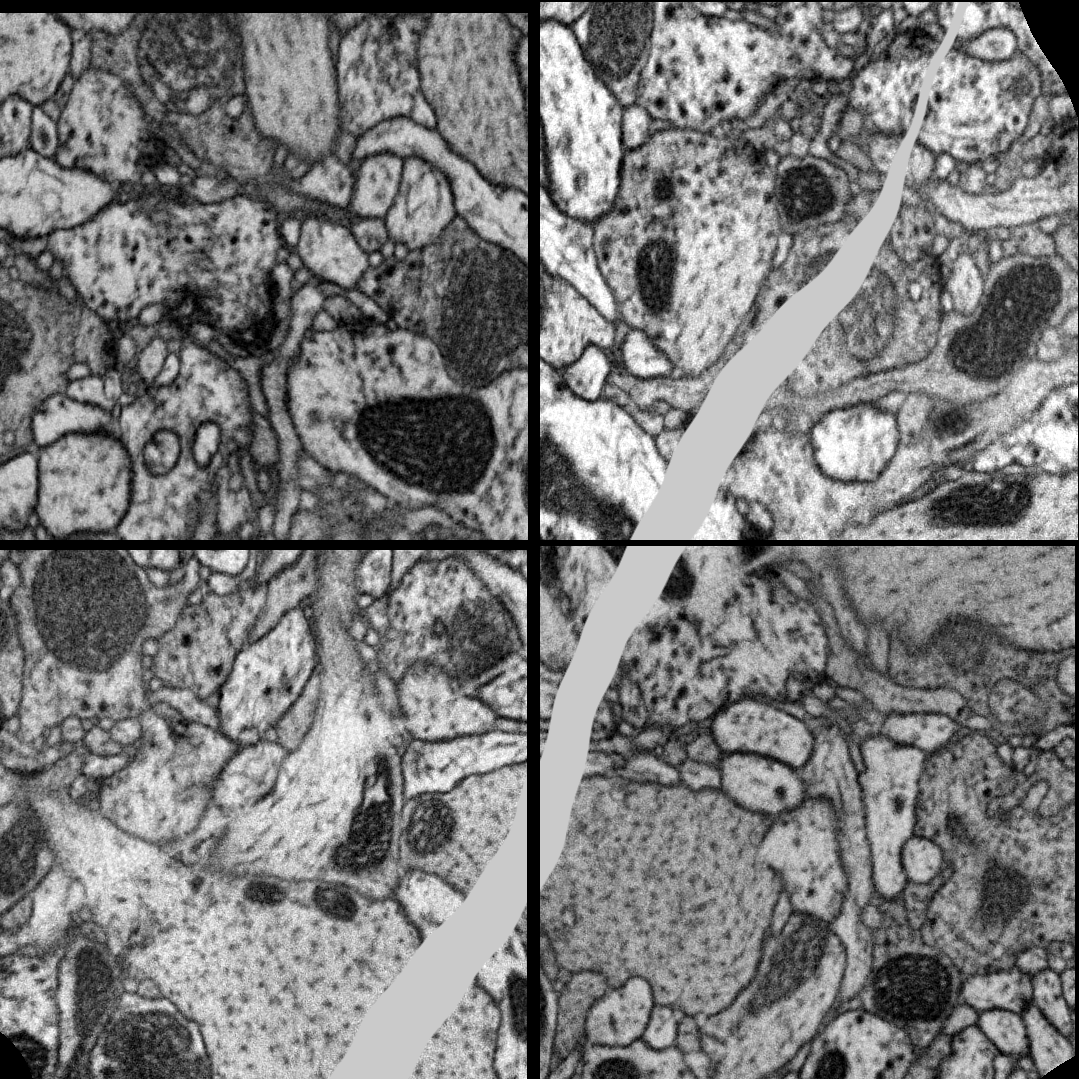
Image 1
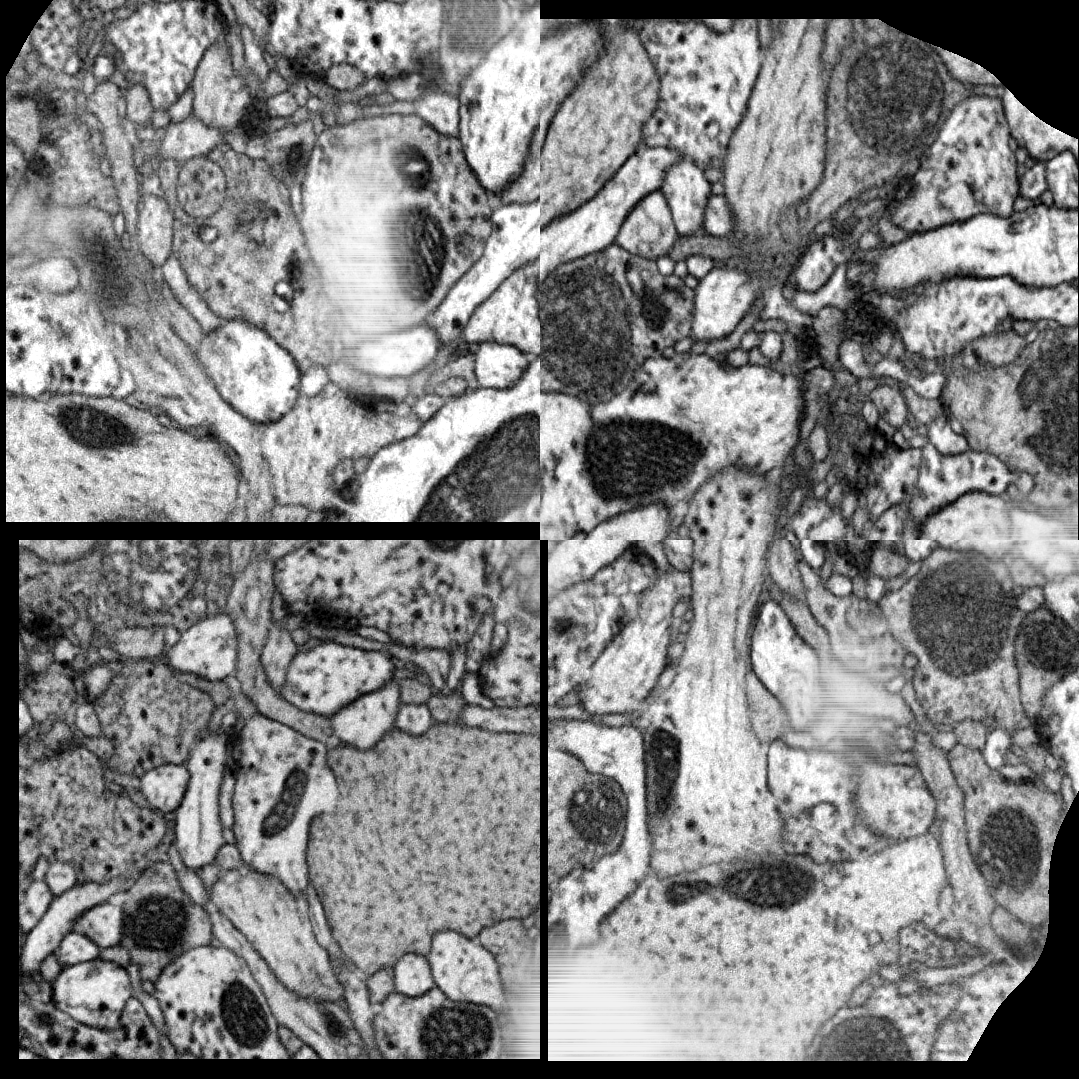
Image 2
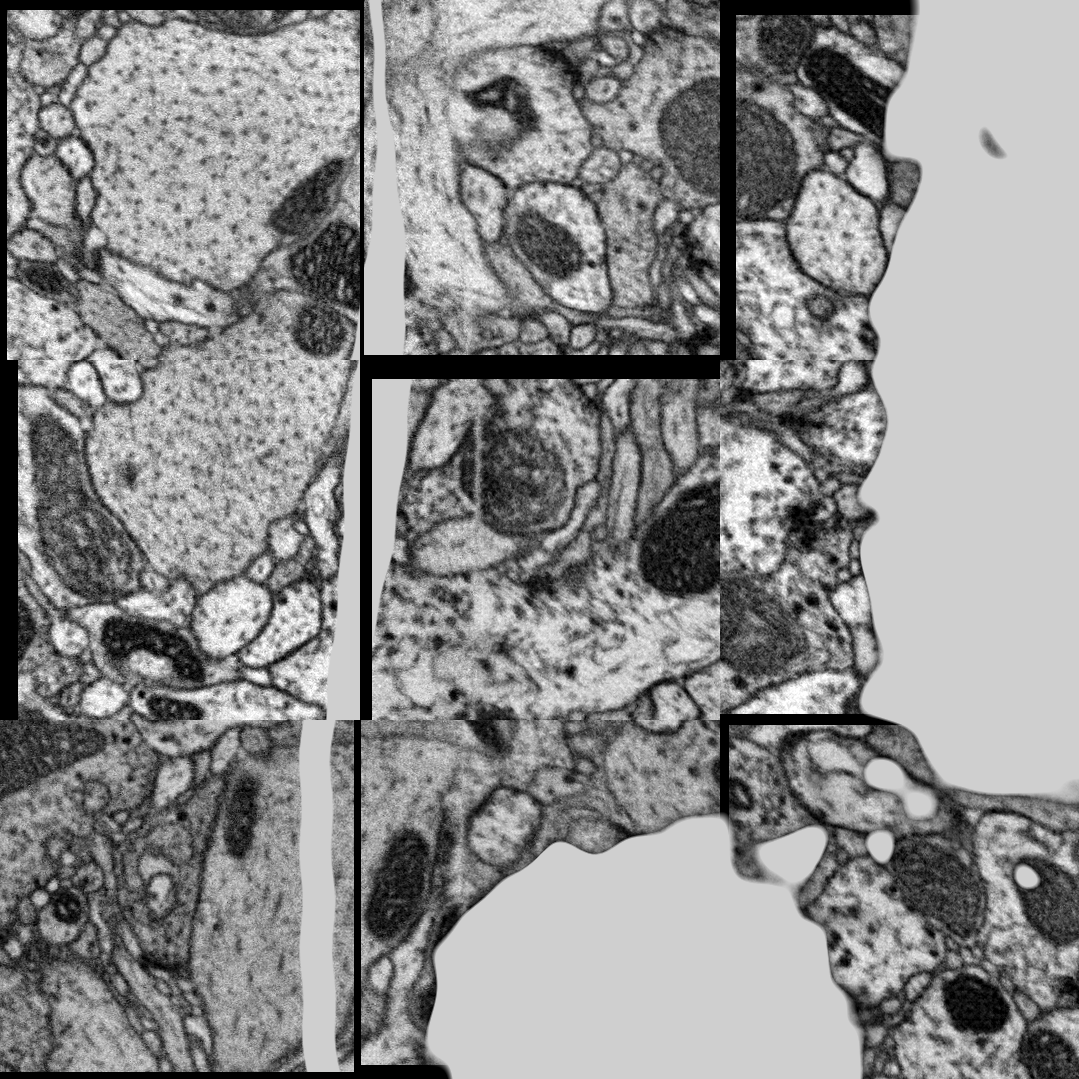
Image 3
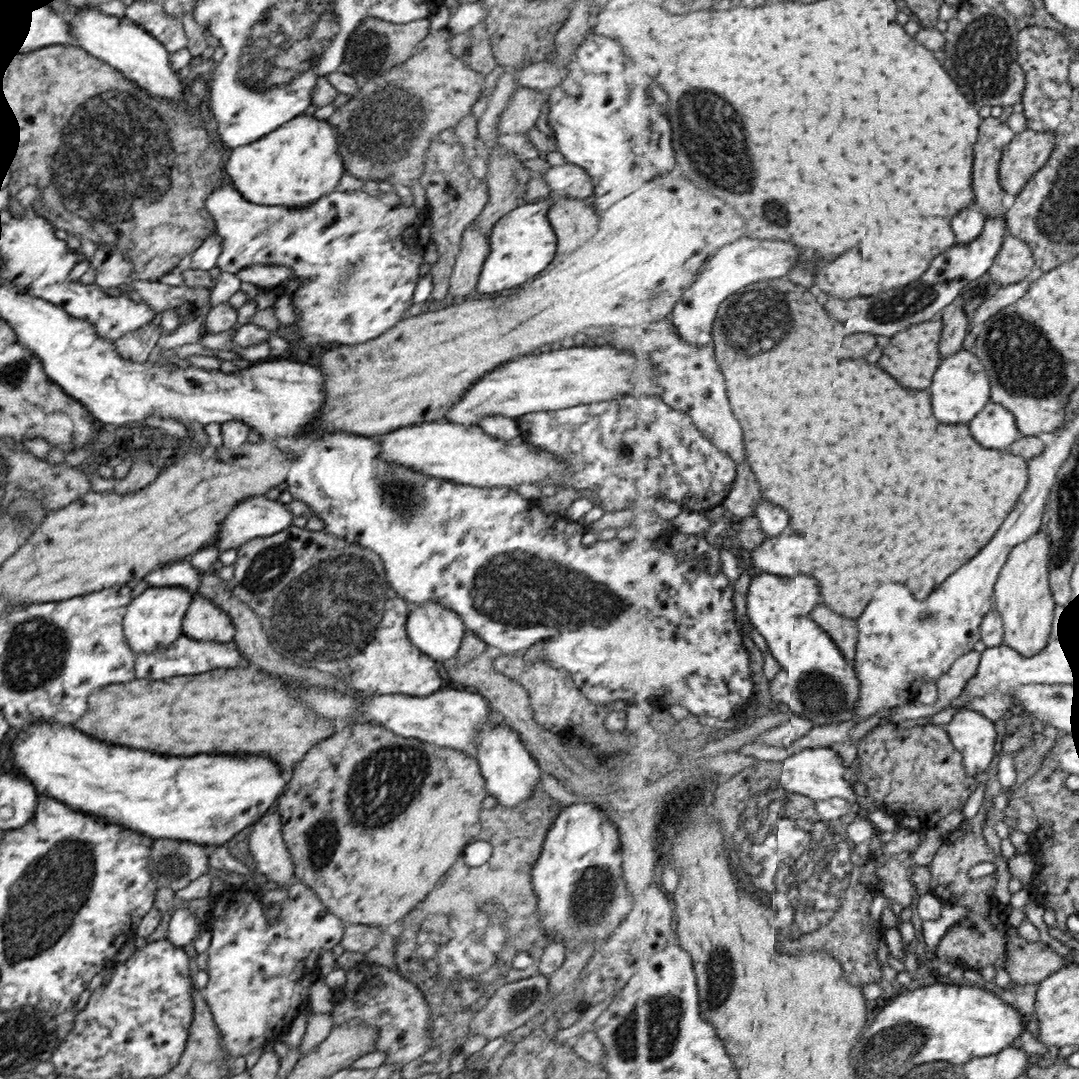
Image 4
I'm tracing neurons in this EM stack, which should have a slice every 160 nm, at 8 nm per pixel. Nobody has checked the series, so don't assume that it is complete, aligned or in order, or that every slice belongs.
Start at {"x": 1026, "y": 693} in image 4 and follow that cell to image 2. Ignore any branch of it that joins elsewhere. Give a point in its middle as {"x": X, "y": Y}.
{"x": 43, "y": 938}

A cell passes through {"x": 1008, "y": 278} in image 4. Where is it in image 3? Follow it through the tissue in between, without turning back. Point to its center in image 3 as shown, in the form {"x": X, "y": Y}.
{"x": 31, "y": 245}

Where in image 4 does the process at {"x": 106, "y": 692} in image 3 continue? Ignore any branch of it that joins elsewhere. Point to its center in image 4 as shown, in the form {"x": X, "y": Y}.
{"x": 972, "y": 736}

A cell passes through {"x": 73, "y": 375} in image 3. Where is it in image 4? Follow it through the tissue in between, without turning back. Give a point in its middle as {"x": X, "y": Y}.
{"x": 993, "y": 427}

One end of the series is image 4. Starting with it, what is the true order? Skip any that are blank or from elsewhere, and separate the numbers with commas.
4, 2, 1, 3

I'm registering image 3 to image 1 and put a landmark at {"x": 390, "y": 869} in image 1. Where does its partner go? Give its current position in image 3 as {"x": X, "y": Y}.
{"x": 297, "y": 282}

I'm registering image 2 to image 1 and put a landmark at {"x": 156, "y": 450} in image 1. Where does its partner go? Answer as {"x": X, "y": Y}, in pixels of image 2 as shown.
{"x": 888, "y": 495}

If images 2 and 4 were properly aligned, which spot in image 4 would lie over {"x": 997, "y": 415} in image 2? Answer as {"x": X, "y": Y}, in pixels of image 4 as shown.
{"x": 164, "y": 221}

